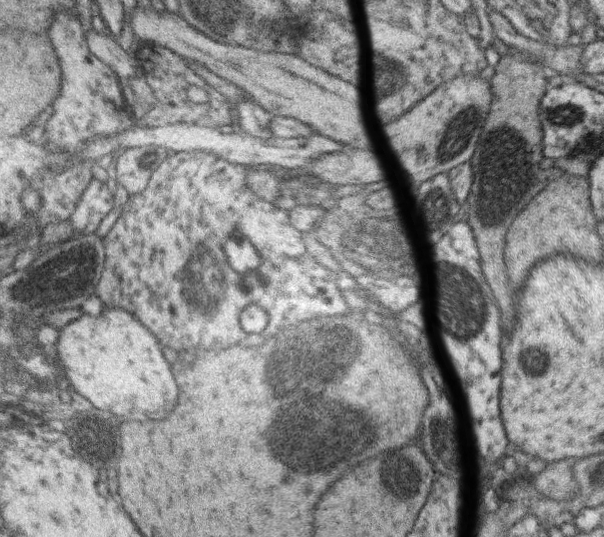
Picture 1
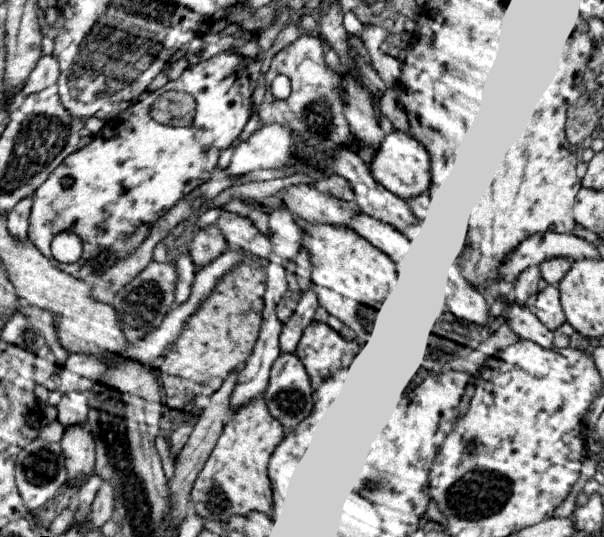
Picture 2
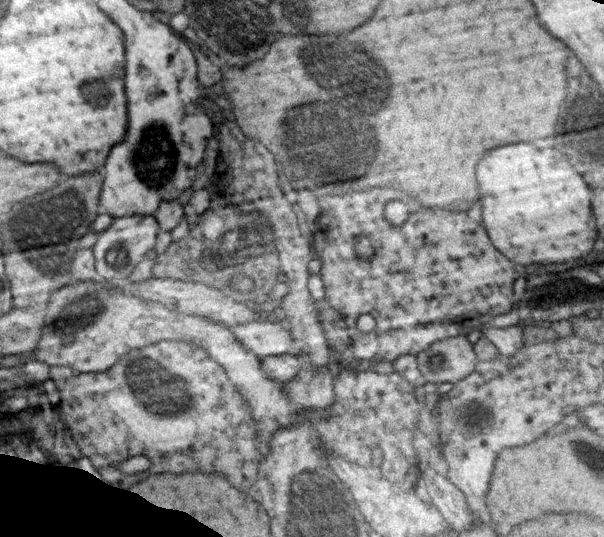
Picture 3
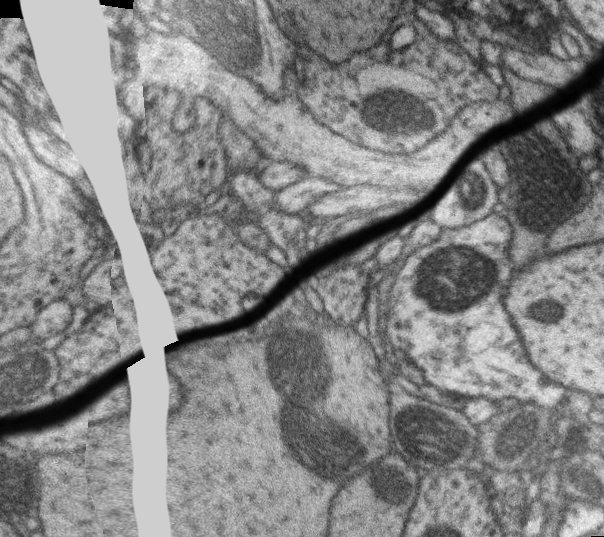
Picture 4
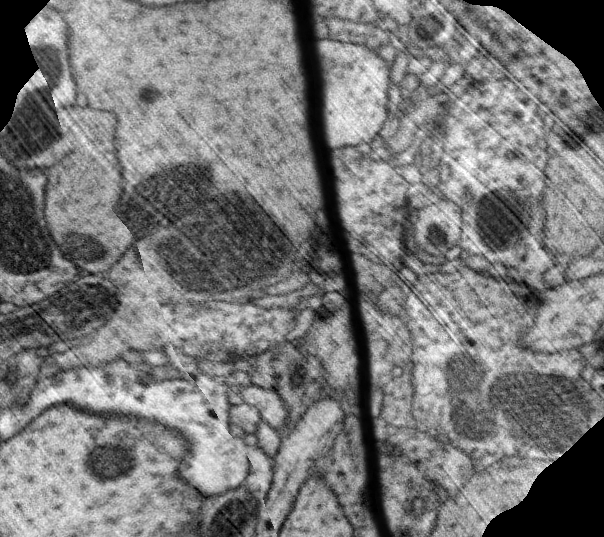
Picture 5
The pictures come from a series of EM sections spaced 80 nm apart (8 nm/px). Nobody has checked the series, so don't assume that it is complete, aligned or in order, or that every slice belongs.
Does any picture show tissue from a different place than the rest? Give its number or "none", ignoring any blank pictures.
2

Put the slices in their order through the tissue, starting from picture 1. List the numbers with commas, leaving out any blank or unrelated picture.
1, 4, 3, 5

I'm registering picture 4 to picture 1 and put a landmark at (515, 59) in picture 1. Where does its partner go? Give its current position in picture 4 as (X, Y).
(520, 81)

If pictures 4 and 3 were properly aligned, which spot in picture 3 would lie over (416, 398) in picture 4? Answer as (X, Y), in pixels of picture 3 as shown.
(223, 60)

